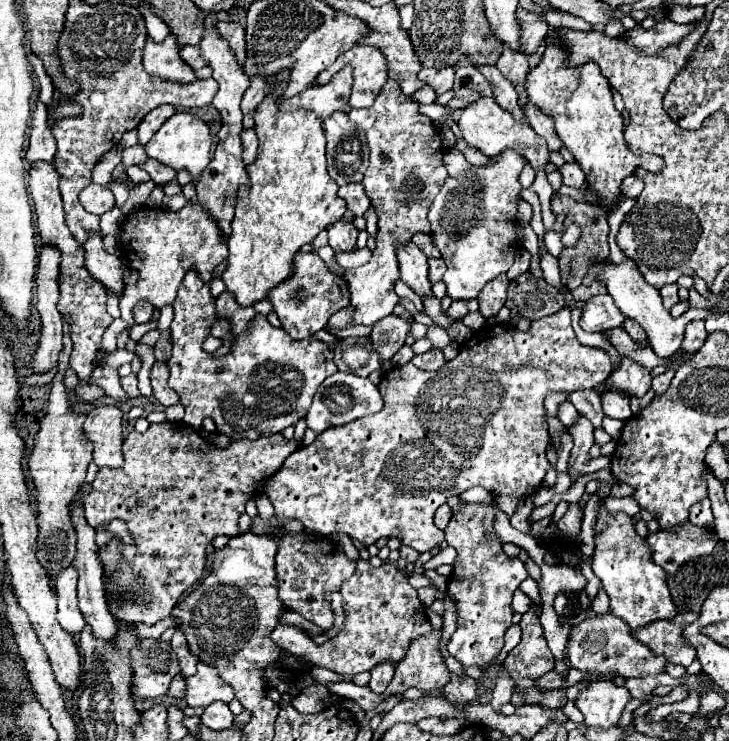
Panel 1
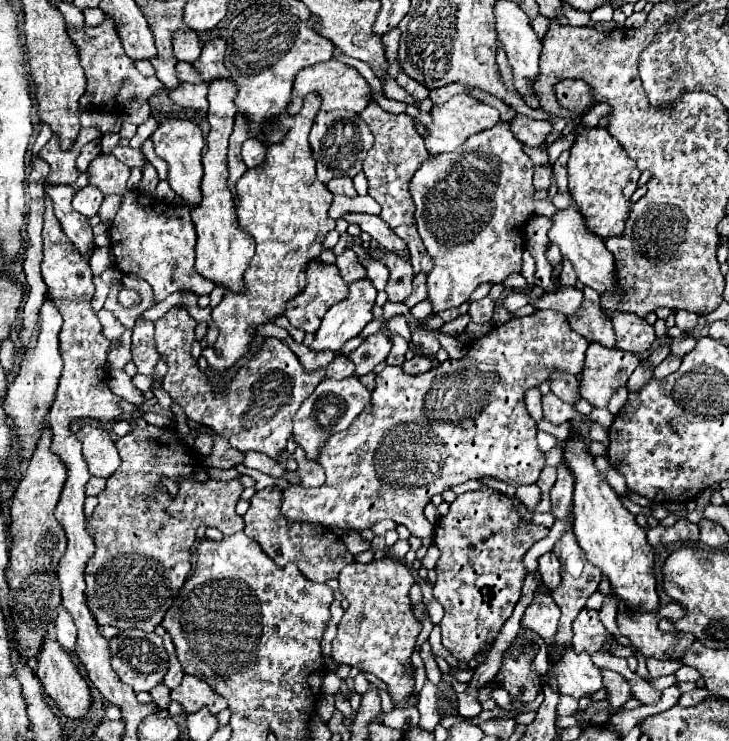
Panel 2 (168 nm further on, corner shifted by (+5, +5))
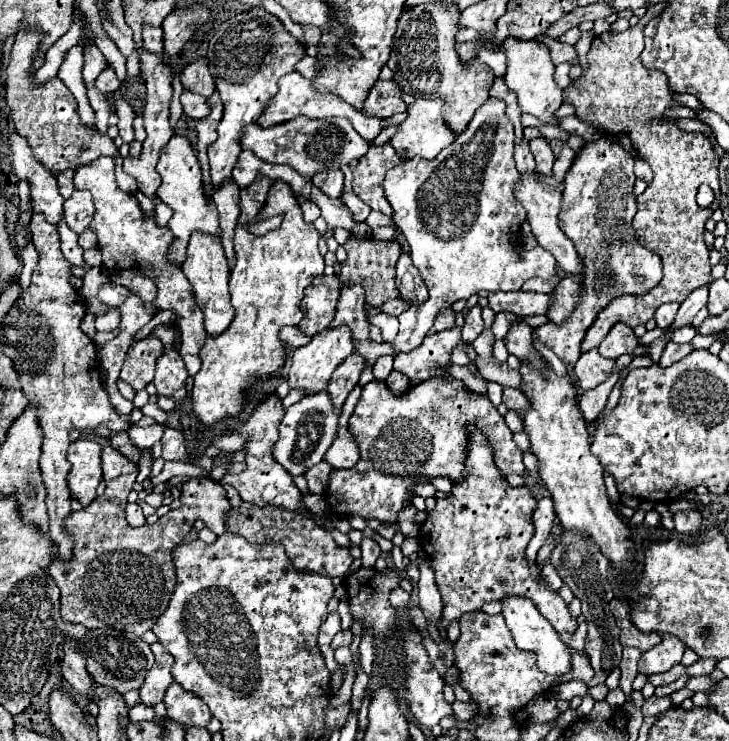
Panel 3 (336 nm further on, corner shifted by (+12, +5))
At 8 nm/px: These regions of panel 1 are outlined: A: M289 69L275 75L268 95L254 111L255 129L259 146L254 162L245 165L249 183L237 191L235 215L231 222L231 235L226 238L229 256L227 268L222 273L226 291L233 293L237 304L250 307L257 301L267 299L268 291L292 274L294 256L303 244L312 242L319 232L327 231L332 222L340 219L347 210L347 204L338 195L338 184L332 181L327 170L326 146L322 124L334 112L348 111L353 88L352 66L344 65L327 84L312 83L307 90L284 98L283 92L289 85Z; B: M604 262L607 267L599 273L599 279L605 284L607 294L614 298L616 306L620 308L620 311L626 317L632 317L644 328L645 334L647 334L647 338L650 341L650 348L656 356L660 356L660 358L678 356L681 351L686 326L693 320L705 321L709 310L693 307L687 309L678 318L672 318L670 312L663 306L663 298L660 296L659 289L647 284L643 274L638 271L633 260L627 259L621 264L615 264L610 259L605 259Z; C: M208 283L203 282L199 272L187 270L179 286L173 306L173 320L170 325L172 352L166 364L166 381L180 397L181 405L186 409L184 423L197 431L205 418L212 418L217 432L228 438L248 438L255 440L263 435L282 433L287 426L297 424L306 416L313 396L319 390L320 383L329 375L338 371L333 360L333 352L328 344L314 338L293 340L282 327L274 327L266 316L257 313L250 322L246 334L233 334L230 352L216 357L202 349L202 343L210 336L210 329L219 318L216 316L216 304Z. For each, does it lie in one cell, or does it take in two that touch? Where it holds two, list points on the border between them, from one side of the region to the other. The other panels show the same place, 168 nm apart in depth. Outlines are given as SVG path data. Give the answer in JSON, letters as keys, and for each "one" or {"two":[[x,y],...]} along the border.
{"A":"one","B":"one","C":"one"}

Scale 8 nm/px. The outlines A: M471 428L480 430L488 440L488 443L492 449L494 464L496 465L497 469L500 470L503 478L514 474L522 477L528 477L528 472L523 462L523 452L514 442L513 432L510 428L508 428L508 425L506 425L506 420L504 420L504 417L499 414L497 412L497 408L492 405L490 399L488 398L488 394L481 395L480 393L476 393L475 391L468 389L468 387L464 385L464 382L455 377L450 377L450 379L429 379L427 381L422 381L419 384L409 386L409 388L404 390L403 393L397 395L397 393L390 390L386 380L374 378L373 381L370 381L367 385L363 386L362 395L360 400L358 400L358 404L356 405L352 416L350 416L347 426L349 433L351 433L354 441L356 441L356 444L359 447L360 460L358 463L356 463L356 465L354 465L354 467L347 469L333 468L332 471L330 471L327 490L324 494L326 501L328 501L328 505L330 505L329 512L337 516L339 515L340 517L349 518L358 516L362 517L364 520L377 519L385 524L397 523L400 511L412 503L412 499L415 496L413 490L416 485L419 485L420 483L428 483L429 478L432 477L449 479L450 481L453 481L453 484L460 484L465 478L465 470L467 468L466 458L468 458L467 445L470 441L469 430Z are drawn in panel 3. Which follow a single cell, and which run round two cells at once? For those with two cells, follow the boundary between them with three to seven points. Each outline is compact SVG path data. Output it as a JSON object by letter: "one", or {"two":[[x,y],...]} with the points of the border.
{"A":"one"}

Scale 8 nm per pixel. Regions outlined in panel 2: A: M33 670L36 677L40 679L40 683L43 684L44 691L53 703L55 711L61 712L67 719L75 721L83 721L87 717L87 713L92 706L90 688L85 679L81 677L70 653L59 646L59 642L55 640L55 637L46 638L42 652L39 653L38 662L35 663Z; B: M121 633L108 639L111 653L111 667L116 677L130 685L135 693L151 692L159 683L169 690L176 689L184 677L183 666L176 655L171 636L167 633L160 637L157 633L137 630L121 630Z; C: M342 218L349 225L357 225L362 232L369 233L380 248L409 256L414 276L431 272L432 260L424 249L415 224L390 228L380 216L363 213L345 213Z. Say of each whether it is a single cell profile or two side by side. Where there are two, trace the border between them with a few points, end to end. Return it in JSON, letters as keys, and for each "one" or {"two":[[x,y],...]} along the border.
{"A":"one","B":{"two":[[162,637],[161,642],[167,655],[167,669],[162,676],[162,682]]},"C":{"two":[[393,228],[392,230],[405,243],[409,255]]}}

